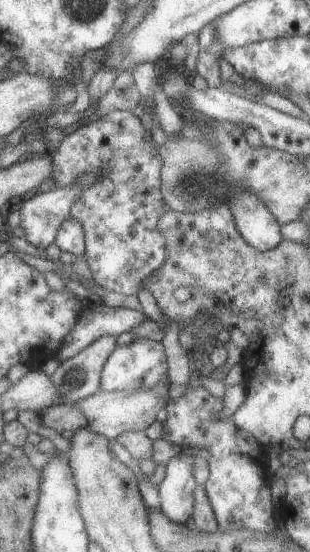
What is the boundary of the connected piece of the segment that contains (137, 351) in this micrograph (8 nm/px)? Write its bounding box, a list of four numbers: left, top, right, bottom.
[101,338,168,391]

